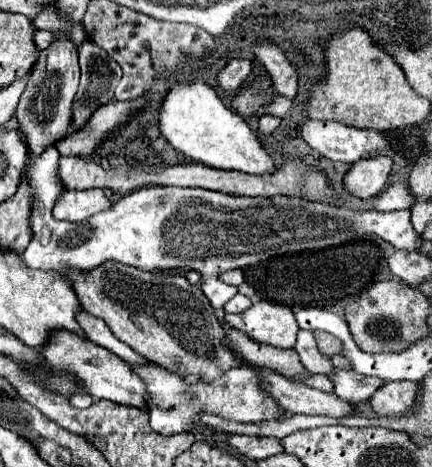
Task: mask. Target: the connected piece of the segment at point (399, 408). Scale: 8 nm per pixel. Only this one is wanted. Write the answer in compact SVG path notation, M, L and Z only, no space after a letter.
M387 382L371 396L369 402L379 418L397 418L413 408L415 390L415 382Z

